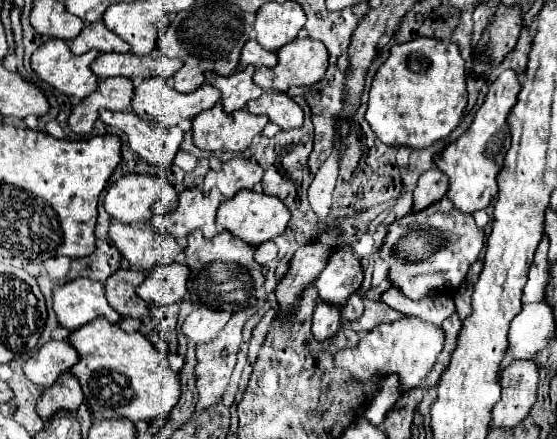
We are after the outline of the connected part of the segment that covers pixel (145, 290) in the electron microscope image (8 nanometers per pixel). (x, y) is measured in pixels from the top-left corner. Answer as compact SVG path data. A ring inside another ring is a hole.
M169 263L157 267L137 287L137 295L152 306L167 306L179 303L187 293L189 267L181 263Z

